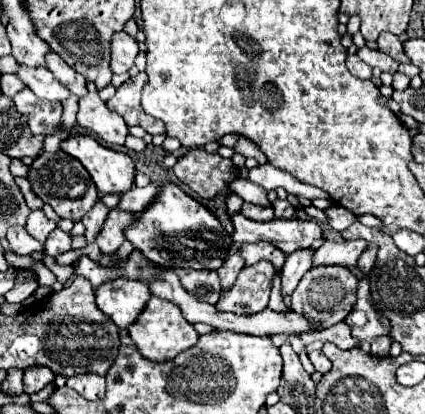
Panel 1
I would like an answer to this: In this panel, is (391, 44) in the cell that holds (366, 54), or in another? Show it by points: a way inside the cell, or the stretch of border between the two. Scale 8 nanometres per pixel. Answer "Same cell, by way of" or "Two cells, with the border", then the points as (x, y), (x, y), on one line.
Two cells, with the border (378, 50), (383, 51), (383, 53), (386, 53), (387, 55), (390, 55), (399, 64)

